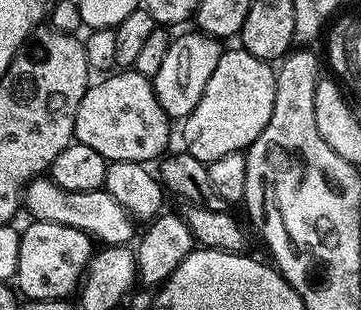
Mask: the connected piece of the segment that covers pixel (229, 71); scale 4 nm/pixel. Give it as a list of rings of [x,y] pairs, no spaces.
[[[244,49],[236,50],[222,50],[219,65],[215,65],[215,73],[211,73],[203,97],[199,97],[199,105],[195,105],[192,113],[183,120],[184,150],[204,163],[219,161],[219,157],[227,157],[227,153],[245,151],[255,137],[267,129],[267,121],[271,121],[277,84],[274,68]]]

